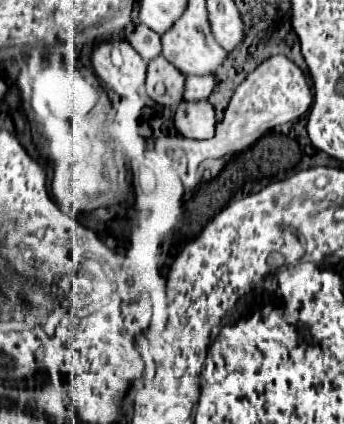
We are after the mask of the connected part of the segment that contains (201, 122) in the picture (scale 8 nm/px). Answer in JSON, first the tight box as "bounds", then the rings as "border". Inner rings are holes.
{"bounds":[175,101,215,139],"border":[[[181,101],[175,111],[175,127],[189,139],[211,139],[215,135],[215,109],[211,103]]]}

